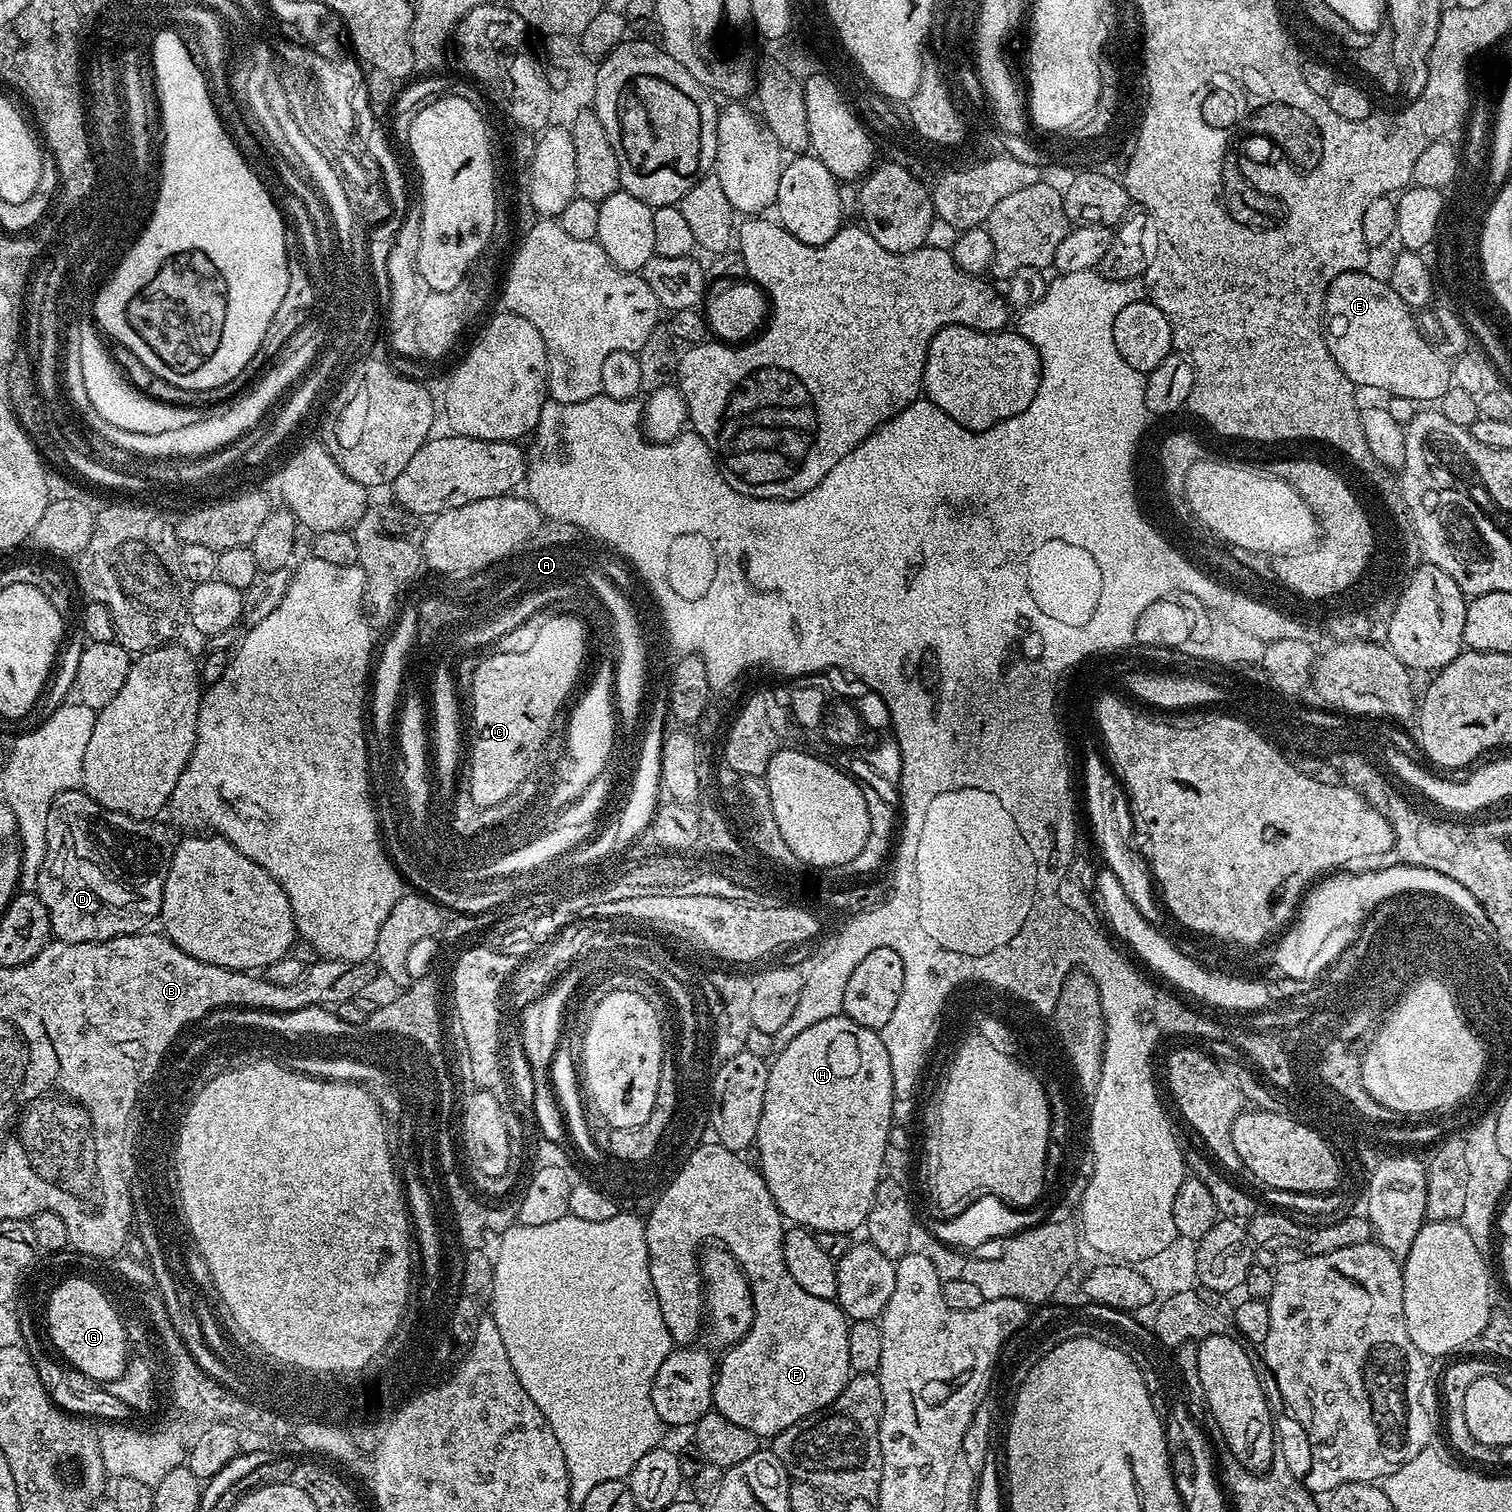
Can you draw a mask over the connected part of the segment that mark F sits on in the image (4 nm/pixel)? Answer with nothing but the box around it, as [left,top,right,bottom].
[644,1146,852,1438]

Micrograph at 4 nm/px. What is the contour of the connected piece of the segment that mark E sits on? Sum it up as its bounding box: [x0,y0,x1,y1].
[1324,271,1453,402]

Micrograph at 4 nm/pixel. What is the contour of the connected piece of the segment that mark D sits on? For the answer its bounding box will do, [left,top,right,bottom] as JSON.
[35,795,174,944]

